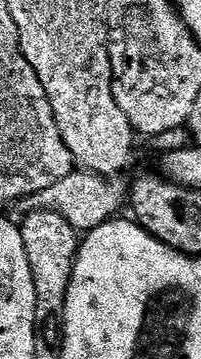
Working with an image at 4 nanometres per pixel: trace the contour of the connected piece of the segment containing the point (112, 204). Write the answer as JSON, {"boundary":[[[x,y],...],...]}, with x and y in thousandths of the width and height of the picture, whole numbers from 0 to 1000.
{"boundary":[[[378,474],[348,479],[323,496],[303,496],[303,507],[284,507],[284,518],[244,518],[244,529],[204,529],[159,546],[129,546],[104,563],[104,579],[124,588],[154,591],[169,579],[219,579],[234,591],[274,591],[269,596],[289,610],[328,618],[338,638],[368,641],[378,635],[393,652],[428,652],[468,641],[483,630],[502,630],[527,613],[567,613],[597,599],[592,591],[617,588],[622,571],[642,557],[642,524],[622,510],[607,513],[607,499],[557,496],[542,490],[493,490],[478,479],[423,479]]]}

